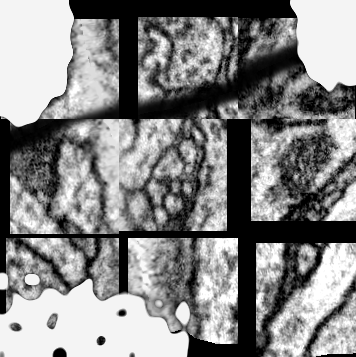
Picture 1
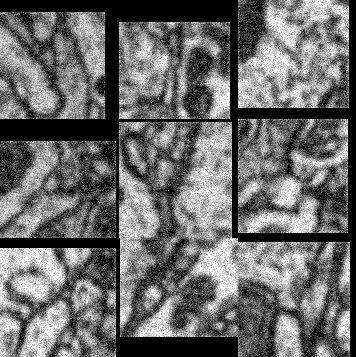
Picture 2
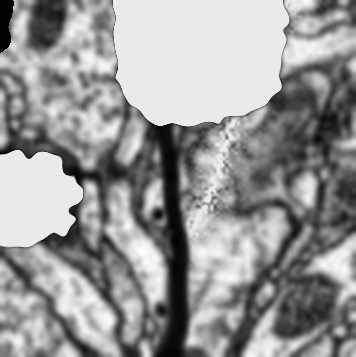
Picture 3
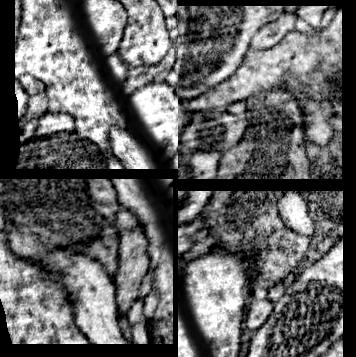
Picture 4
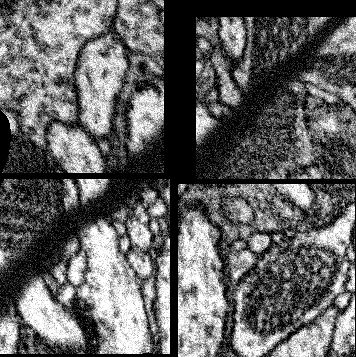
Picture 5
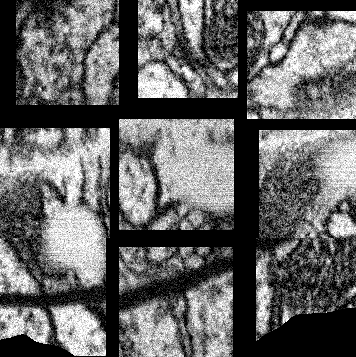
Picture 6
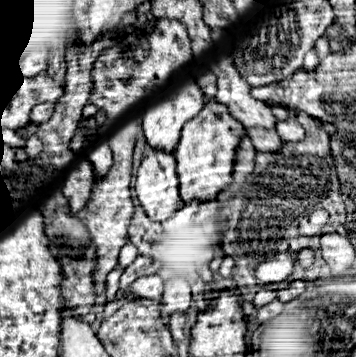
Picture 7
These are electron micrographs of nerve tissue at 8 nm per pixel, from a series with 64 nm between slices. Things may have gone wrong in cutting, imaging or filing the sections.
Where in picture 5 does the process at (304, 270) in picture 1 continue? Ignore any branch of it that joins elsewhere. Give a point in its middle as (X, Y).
(240, 265)

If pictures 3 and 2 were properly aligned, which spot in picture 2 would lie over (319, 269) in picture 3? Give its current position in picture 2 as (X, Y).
(204, 264)

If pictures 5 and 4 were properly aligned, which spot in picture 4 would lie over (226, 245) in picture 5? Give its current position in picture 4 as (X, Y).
(247, 296)

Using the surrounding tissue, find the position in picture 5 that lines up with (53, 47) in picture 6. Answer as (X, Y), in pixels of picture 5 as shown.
(48, 34)

